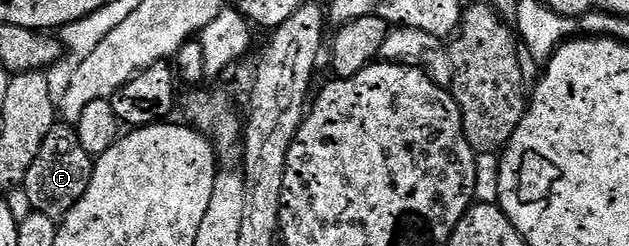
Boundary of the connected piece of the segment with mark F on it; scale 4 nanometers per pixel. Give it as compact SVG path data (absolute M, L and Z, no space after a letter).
M63 121L56 122L50 133L46 133L46 141L42 141L42 149L38 149L30 173L26 173L22 189L26 197L30 197L32 210L57 221L63 220L86 193L93 166L94 157L82 147L77 128Z

